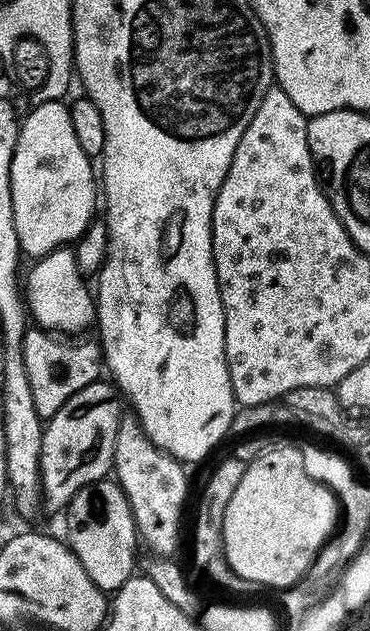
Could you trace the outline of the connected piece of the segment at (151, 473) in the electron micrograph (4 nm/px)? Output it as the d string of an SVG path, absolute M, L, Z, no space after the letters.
M124 413L119 419L115 441L114 477L119 477L118 489L129 500L135 517L138 537L152 550L152 555L171 558L179 550L183 538L183 509L187 506L188 467L171 454L165 453L147 435L134 413Z

